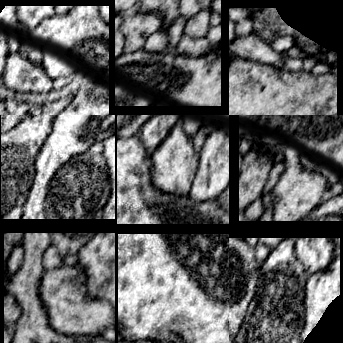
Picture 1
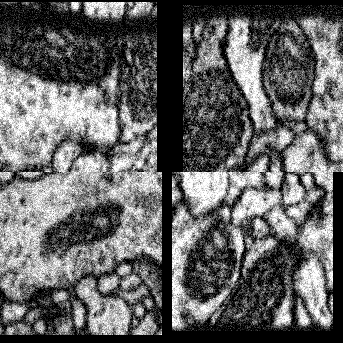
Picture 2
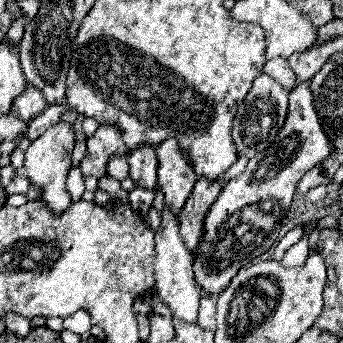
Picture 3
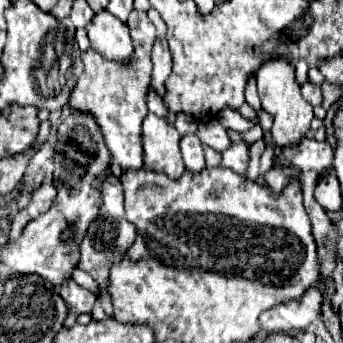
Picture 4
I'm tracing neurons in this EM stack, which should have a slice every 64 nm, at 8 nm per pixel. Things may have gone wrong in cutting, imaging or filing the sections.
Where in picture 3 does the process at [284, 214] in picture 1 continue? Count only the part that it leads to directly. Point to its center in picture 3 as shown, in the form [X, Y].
[46, 163]

